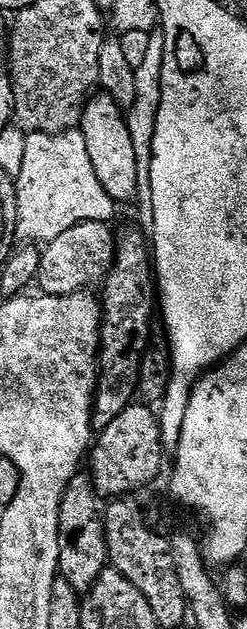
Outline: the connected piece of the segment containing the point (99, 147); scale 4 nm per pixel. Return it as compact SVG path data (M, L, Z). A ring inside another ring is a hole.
M104 93L94 94L85 107L85 116L79 130L87 141L87 153L91 157L91 165L95 165L95 177L99 177L99 185L107 189L107 197L111 197L117 205L136 200L139 165L135 157L135 145L131 145L126 112L111 96Z

